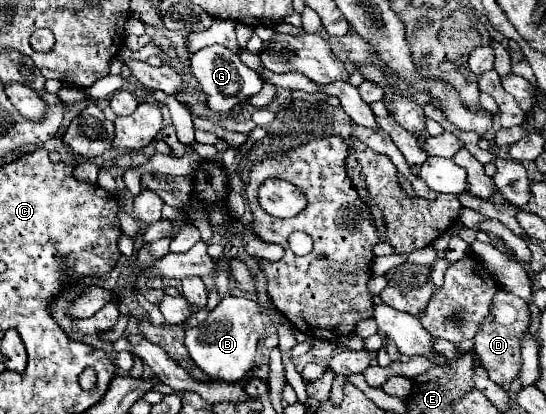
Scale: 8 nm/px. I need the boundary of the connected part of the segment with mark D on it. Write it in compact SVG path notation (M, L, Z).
M499 290L493 298L491 312L479 326L479 332L475 334L475 352L481 358L481 362L487 366L489 378L497 384L509 384L519 376L521 370L521 336L529 330L529 306L523 298L517 298L515 294L507 290Z

